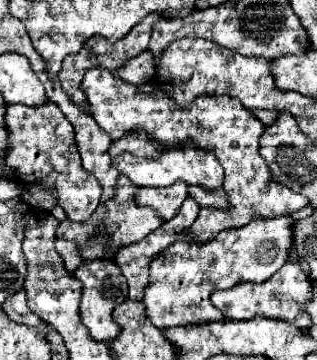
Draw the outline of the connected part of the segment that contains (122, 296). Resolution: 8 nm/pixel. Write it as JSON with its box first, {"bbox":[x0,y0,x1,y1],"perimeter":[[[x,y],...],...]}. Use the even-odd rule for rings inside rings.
{"bbox":[74,260,128,342],"perimeter":[[[92,260],[82,262],[82,266],[74,272],[74,276],[82,282],[82,302],[80,302],[80,318],[84,326],[90,330],[90,336],[98,342],[110,342],[114,336],[120,336],[120,326],[112,318],[114,308],[126,300],[128,296],[128,284],[120,268],[110,260]]]}

